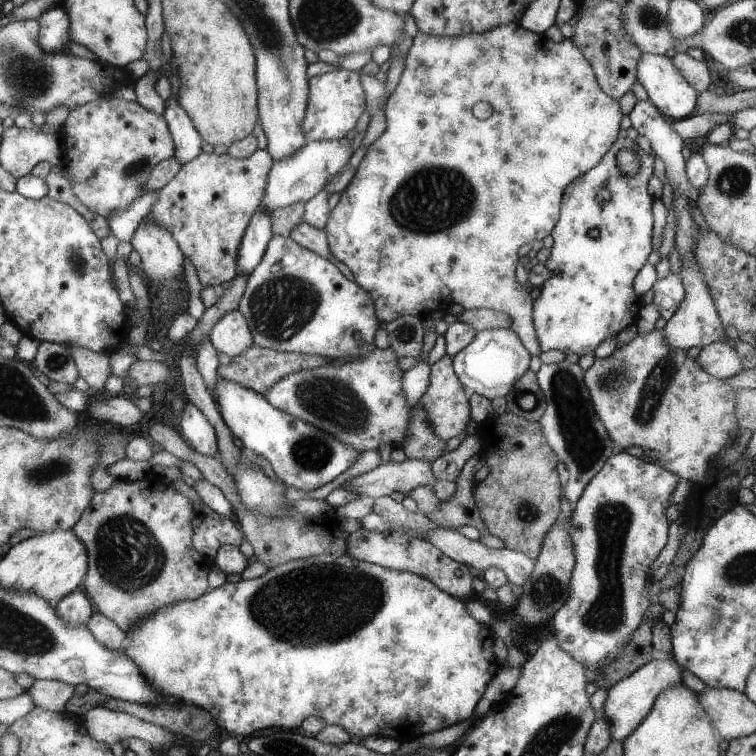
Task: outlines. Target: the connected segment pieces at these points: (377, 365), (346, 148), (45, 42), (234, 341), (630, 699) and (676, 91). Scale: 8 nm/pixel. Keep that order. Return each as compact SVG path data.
M375 347L370 355L365 355L362 359L347 359L346 362L338 365L335 365L333 361L327 365L282 376L282 379L275 382L264 397L276 409L281 409L292 417L297 417L299 420L329 433L338 441L351 445L359 451L377 451L381 444L390 446L391 450L401 449L410 423L409 409L411 408L406 403L406 397L403 396L401 388L403 373L398 365L398 357L391 347L385 349Z
M345 137L326 141L308 141L293 156L275 162L270 168L265 194L259 207L271 214L275 209L293 203L304 203L316 192L325 188L337 172L348 166L349 154L351 154L351 146Z
M63 4L55 5L46 10L40 18L40 35L39 42L42 49L48 53L56 53L67 49L71 39L70 14Z
M239 309L224 314L209 331L209 340L217 352L234 357L253 344L246 317Z
M655 655L649 662L633 671L625 678L618 680L613 687L609 687L605 702L599 709L600 719L606 723L609 729L609 738L613 744L622 744L622 740L626 739L635 727L642 722L643 718L654 706L654 700L667 690L674 687L677 683L681 683L679 676L679 668L681 666L674 660L665 660L660 658L661 655Z
M642 53L637 64L636 80L645 89L648 101L662 115L669 116L672 120L685 119L687 114L691 114L693 106L697 106L698 94L683 80L671 62L671 56L667 54Z

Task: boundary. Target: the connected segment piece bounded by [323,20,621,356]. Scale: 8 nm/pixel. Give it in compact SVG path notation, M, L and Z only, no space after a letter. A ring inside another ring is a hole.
M515 20L506 22L504 25L492 28L491 30L482 33L471 33L466 35L442 37L439 35L428 35L427 33L417 31L415 36L412 38L412 44L407 49L406 55L404 56L404 63L402 71L399 77L397 86L393 89L389 98L385 100L384 104L384 119L385 128L384 131L366 148L365 155L359 162L358 167L354 170L353 178L347 183L347 186L340 191L338 202L335 204L331 213L328 214L324 231L328 242L329 250L333 257L335 257L341 264L345 264L354 276L354 282L357 283L361 288L364 288L373 300L374 312L377 316L379 324L389 323L394 318L401 315L411 315L412 317L420 317L421 319L427 318L429 313L439 314L444 311L447 306L452 304L459 304L462 310L471 310L471 308L492 308L493 310L501 310L506 312L512 320L511 329L519 337L521 344L529 351L530 356L539 356L541 353L540 344L538 343L537 332L534 328L534 324L531 324L531 300L529 300L529 294L527 290L521 288L515 280L515 262L517 262L517 249L523 244L523 242L531 242L533 240L541 240L545 238L549 232L551 232L558 222L558 214L560 211L560 204L562 198L562 192L575 178L582 175L585 171L589 171L591 167L602 159L602 156L606 154L610 146L614 143L615 136L619 132L619 120L621 120L621 112L619 112L619 104L615 104L610 96L607 96L602 88L599 86L597 77L594 75L593 66L590 61L582 55L582 52L574 45L569 39L562 39L559 44L543 38L543 35L539 33L531 32L521 25L517 24ZM481 102L481 114L487 112L487 116L481 116L481 118L475 118L471 108L475 104Z

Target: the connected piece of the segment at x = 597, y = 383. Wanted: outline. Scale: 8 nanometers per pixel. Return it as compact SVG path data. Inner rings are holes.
M654 328L615 348L609 356L594 359L584 370L583 380L587 387L595 414L604 424L609 438L620 449L639 446L642 450L657 453L657 464L674 472L680 479L698 483L709 472L711 457L727 448L726 442L739 433L737 417L734 416L735 389L709 374L684 350L671 350L665 343L661 330Z

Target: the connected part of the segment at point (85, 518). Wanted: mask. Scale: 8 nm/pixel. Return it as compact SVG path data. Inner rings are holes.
M152 471L134 481L114 480L105 491L93 494L90 506L83 513L82 519L72 528L87 547L89 566L84 580L86 595L95 603L97 612L111 619L126 634L129 628L133 630L139 619L146 619L154 610L162 610L163 607L180 600L197 599L209 590L207 570L213 564L191 548L191 504L183 494L175 492L169 483Z

